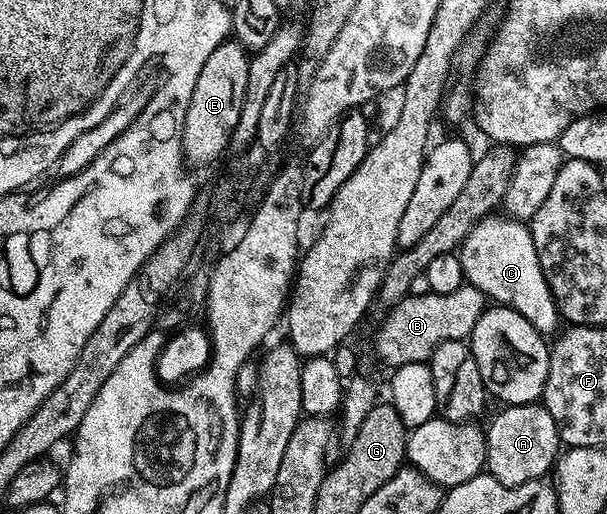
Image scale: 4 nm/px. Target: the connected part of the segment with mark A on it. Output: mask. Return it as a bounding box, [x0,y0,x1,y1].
[484,404,560,486]

